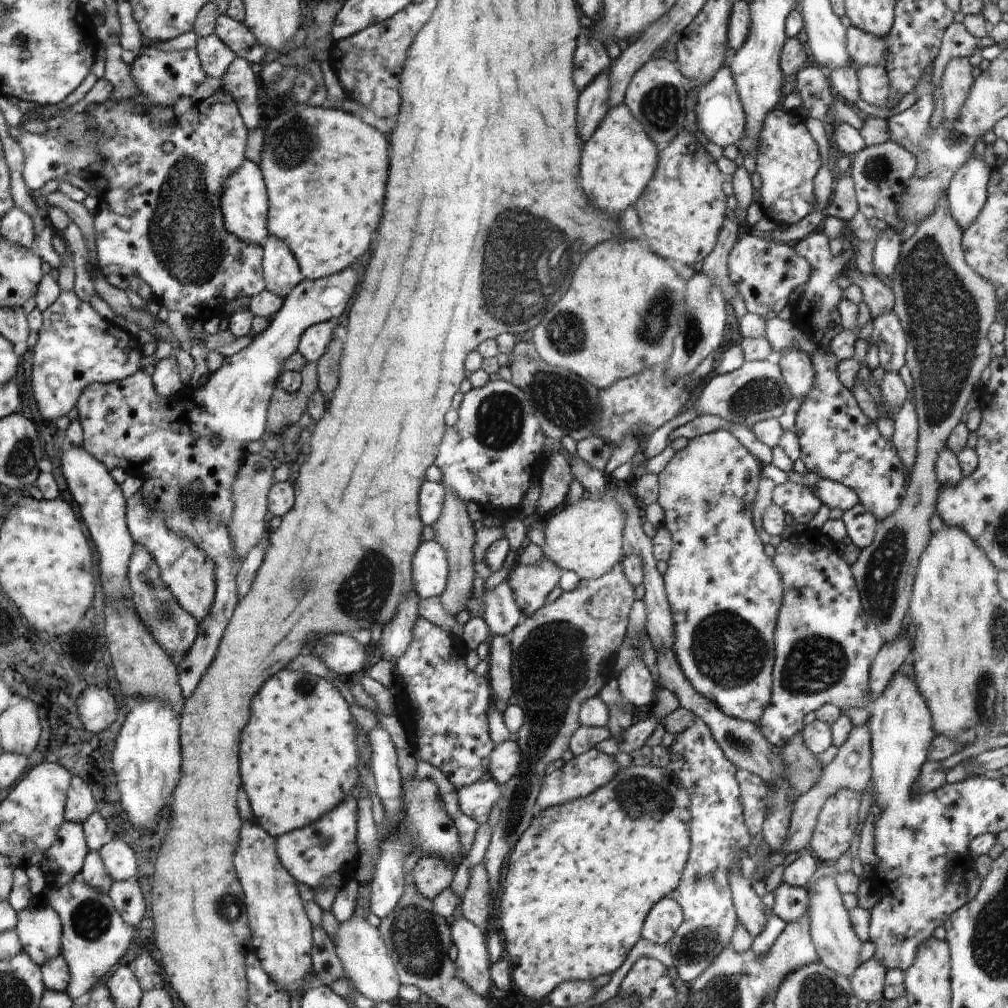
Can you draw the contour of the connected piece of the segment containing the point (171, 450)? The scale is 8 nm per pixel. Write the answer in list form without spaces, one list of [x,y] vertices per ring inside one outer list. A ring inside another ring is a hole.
[[[352,264],[352,268],[348,267],[346,270],[342,272],[336,273],[335,275],[330,275],[328,278],[324,278],[324,280],[310,280],[304,279],[302,283],[300,283],[294,290],[284,298],[284,302],[282,306],[276,311],[276,314],[273,314],[273,317],[270,319],[270,325],[266,331],[259,334],[258,337],[252,339],[252,342],[245,348],[242,349],[239,353],[233,354],[231,357],[224,357],[222,360],[222,366],[215,370],[208,377],[206,384],[194,386],[193,382],[189,382],[181,389],[178,389],[174,394],[166,397],[158,396],[156,394],[156,390],[154,390],[154,386],[152,385],[152,377],[143,369],[140,369],[140,372],[135,372],[134,375],[127,376],[126,379],[121,381],[116,381],[115,383],[92,383],[88,385],[82,392],[82,395],[79,396],[78,403],[75,404],[76,410],[78,411],[78,420],[81,422],[81,427],[83,430],[83,441],[82,448],[86,452],[90,453],[90,456],[99,460],[106,468],[110,468],[112,464],[114,464],[114,456],[120,460],[126,460],[131,464],[131,467],[135,468],[135,471],[142,476],[144,479],[143,485],[141,487],[141,491],[143,495],[155,505],[158,505],[165,512],[165,523],[167,527],[173,532],[176,533],[180,537],[188,537],[196,546],[200,547],[207,553],[208,557],[211,557],[216,564],[216,581],[218,581],[218,594],[215,595],[214,606],[211,608],[210,614],[206,616],[206,618],[202,619],[198,625],[198,632],[193,642],[193,645],[190,647],[190,650],[183,656],[183,659],[177,663],[178,671],[179,671],[179,683],[182,685],[183,696],[184,698],[192,695],[198,688],[203,676],[209,670],[212,662],[215,660],[215,656],[218,654],[219,644],[223,640],[223,636],[227,630],[231,622],[231,618],[238,604],[238,585],[236,584],[236,579],[238,578],[239,570],[241,568],[241,562],[238,557],[235,556],[233,549],[232,538],[230,538],[230,534],[228,532],[228,524],[231,522],[232,511],[234,510],[233,498],[231,496],[230,486],[236,478],[237,472],[242,467],[242,462],[244,462],[244,458],[246,456],[245,448],[242,447],[243,444],[250,442],[250,440],[257,441],[262,434],[265,434],[264,428],[266,428],[266,408],[268,408],[268,402],[270,402],[270,396],[272,396],[272,390],[274,390],[274,386],[276,386],[276,380],[278,380],[278,376],[280,376],[280,364],[284,364],[284,360],[290,356],[290,352],[296,352],[299,348],[300,340],[302,340],[302,336],[304,332],[306,332],[307,328],[310,328],[318,323],[323,323],[330,320],[337,320],[337,318],[348,308],[348,304],[350,304],[350,300],[352,300],[352,296],[354,296],[354,292],[356,292],[356,286],[358,286],[358,272],[356,272],[356,266],[358,264]],[[214,436],[220,436],[222,442],[218,444],[218,446],[212,446],[212,438]]]

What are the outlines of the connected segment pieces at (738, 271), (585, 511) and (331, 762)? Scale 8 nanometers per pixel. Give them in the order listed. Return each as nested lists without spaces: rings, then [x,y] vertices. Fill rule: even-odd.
[[[744,231],[734,243],[727,262],[730,280],[745,300],[747,312],[756,313],[764,318],[778,316],[786,306],[788,297],[800,284],[808,280],[811,273],[810,263],[793,246],[778,243],[767,236]]]
[[[585,495],[560,512],[552,513],[544,523],[544,557],[553,560],[560,569],[576,572],[581,579],[592,580],[606,575],[624,556],[622,530],[625,530],[625,512],[611,495],[597,499]]]
[[[283,669],[280,671],[280,676],[274,676],[272,680],[268,680],[268,684],[264,684],[264,688],[259,689],[260,692],[255,694],[256,700],[251,702],[251,716],[247,722],[248,728],[243,728],[244,748],[239,748],[240,772],[244,772],[244,790],[248,796],[250,808],[252,808],[254,822],[271,833],[273,837],[277,837],[315,823],[316,820],[322,819],[328,810],[334,810],[342,800],[354,793],[354,788],[359,780],[358,745],[355,741],[355,730],[358,726],[357,722],[354,722],[354,718],[350,716],[350,708],[348,708],[346,700],[342,698],[342,694],[330,682],[326,682],[317,675]]]

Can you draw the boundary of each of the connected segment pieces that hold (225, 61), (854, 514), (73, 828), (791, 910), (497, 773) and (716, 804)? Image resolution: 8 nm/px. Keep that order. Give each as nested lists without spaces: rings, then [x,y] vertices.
[[[215,34],[199,37],[196,52],[203,61],[207,76],[222,78],[230,63],[236,58],[232,49]]]
[[[858,503],[844,511],[841,519],[844,521],[847,535],[853,544],[861,550],[872,544],[878,521],[871,512],[864,508],[863,504]]]
[[[72,822],[64,824],[55,843],[60,843],[58,868],[64,874],[78,874],[86,862],[86,856],[90,854],[82,824]]]
[[[782,881],[775,890],[774,904],[768,911],[788,924],[802,919],[808,910],[809,896],[806,888],[795,887]]]
[[[514,739],[497,744],[490,756],[490,778],[506,784],[518,772],[520,759],[519,744]]]
[[[694,717],[684,732],[675,735],[668,750],[668,767],[684,784],[691,800],[689,806],[691,849],[679,886],[670,894],[683,910],[683,921],[670,940],[670,948],[673,966],[678,971],[679,978],[684,982],[692,983],[711,966],[720,952],[730,947],[730,939],[739,923],[739,917],[735,908],[729,875],[740,867],[740,854],[752,842],[753,836],[743,817],[743,804],[738,802],[738,798],[741,798],[741,792],[738,790],[738,769],[724,756],[704,721]]]

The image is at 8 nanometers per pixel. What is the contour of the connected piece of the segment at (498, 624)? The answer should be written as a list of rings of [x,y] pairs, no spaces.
[[[506,580],[490,589],[484,589],[480,596],[471,596],[468,611],[472,617],[480,617],[493,635],[507,635],[518,626],[518,604],[513,590]]]

